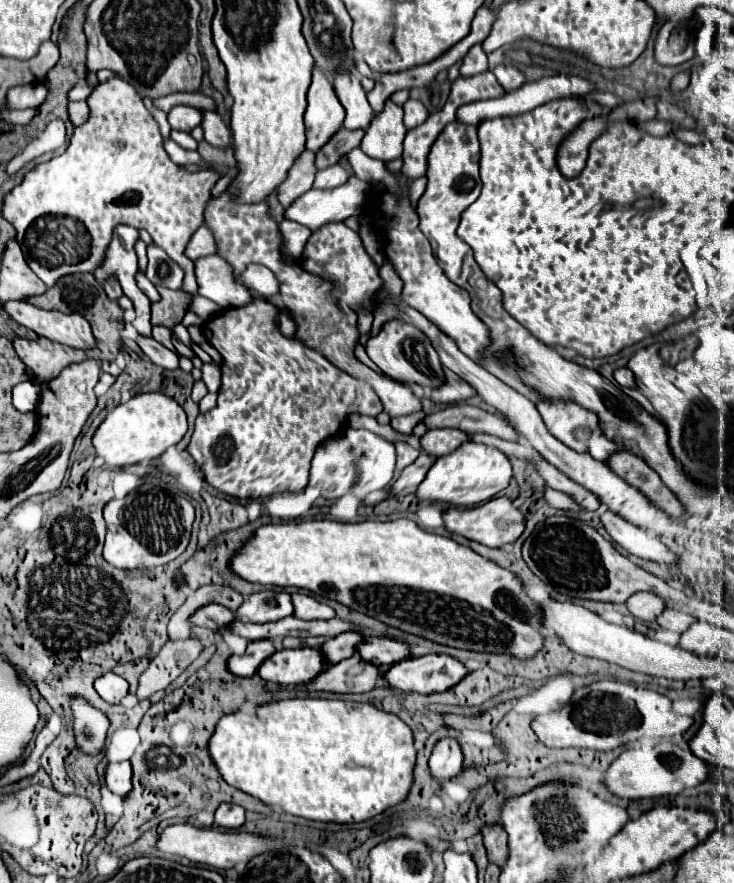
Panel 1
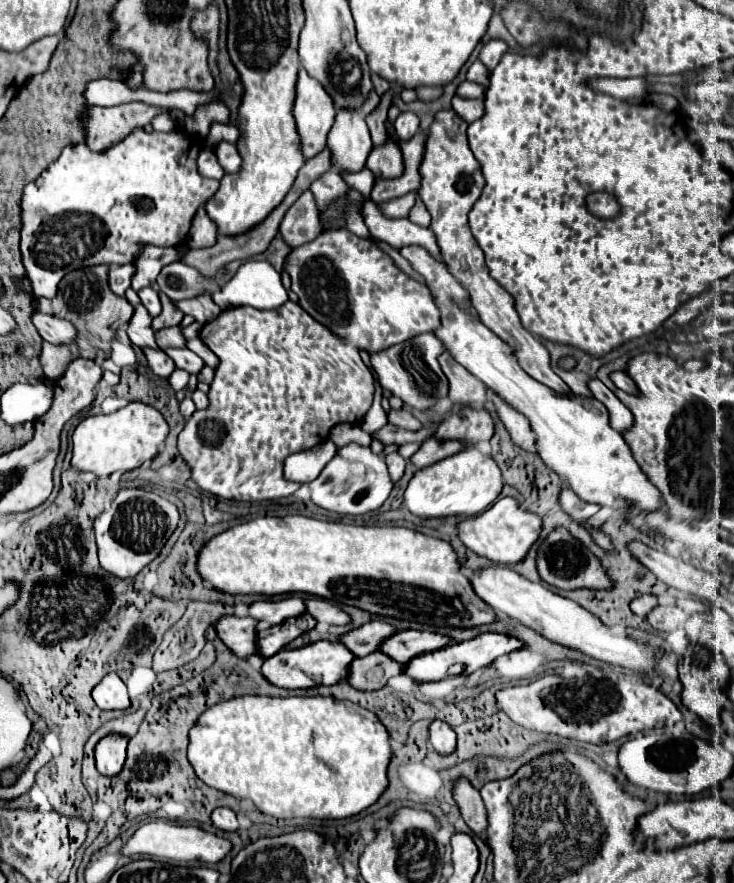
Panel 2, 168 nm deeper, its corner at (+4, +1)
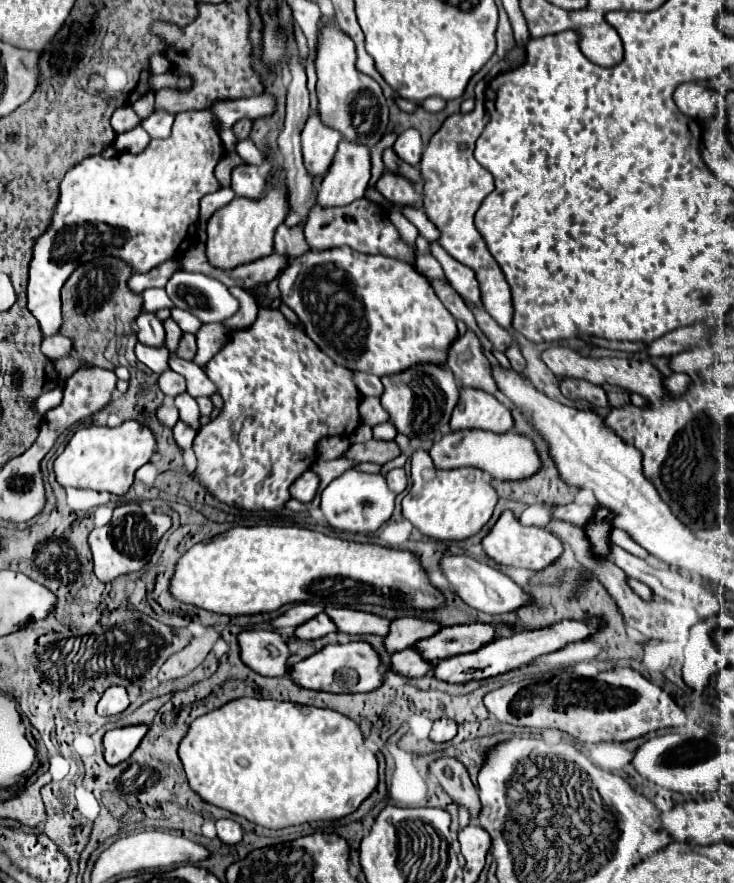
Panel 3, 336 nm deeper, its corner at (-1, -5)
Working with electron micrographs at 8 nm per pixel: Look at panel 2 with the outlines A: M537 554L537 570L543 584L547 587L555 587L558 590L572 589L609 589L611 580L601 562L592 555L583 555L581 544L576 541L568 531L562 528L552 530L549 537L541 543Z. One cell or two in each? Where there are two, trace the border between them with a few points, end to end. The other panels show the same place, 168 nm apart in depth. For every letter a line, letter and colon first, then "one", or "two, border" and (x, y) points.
A: one

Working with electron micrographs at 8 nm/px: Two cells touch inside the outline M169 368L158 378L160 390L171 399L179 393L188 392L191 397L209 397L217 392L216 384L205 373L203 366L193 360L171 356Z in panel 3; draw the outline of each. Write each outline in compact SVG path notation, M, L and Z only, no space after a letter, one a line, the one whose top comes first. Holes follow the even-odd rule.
M171 356L168 360L169 368L179 373L185 379L186 392L191 397L209 397L217 392L216 384L205 373L203 366L197 365L193 360L180 359Z
M168 368L167 371L161 373L158 378L160 390L164 392L165 397L171 399L177 397L179 393L186 392L186 383L184 377L175 373L173 369Z

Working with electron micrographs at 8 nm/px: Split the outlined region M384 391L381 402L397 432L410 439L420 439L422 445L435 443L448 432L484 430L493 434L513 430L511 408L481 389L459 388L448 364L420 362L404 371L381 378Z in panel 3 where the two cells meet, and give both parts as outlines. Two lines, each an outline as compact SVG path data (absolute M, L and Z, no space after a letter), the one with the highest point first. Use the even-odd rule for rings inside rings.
M420 362L404 371L386 375L381 381L384 384L381 402L397 432L410 439L420 439L422 445L435 443L450 432L449 419L459 401L460 388L448 364Z
M460 388L459 401L449 419L451 432L484 430L493 434L513 430L511 408L481 389Z

